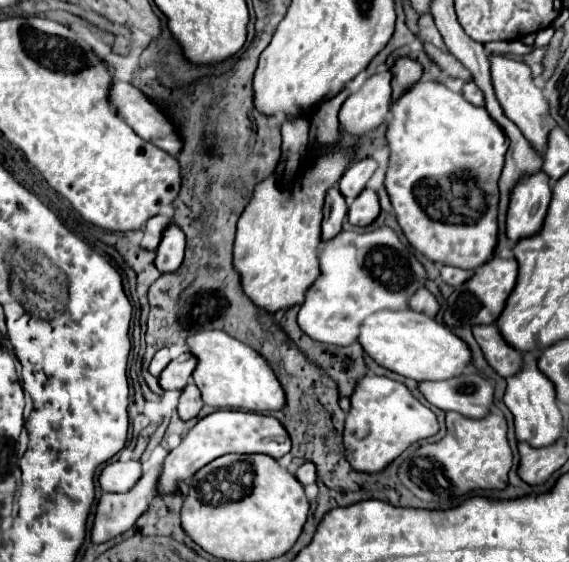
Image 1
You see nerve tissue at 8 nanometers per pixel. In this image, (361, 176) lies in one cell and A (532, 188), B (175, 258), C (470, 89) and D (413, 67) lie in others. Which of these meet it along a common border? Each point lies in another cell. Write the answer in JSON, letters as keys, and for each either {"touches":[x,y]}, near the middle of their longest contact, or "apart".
{"A":"apart","B":"apart","C":"apart","D":"apart"}

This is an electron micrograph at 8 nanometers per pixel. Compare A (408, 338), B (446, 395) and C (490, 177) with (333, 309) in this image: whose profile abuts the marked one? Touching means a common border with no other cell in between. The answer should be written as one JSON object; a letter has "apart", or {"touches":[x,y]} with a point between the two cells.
{"A":{"touches":[378,311]},"B":"apart","C":{"touches":[411,246]}}

